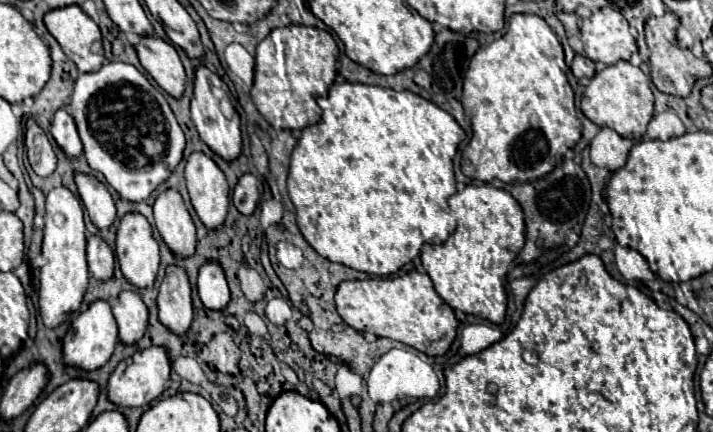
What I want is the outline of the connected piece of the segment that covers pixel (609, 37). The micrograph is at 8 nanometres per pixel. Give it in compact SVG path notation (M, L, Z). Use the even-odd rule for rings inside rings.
M610 7L598 9L592 17L582 19L580 39L584 43L586 57L604 65L614 65L622 59L628 61L630 55L638 51L628 21L620 11Z

